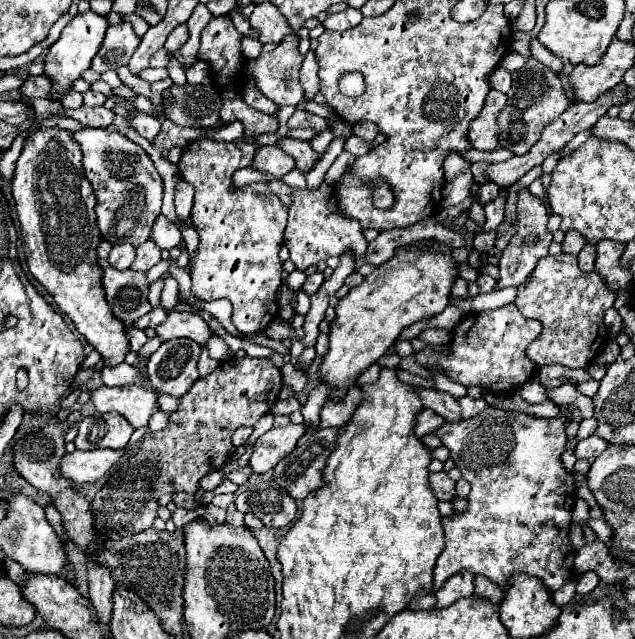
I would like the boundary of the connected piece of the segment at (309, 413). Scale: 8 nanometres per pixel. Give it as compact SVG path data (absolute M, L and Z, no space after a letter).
M319 384L307 398L307 404L301 408L303 416L305 416L305 426L307 428L315 428L319 424L319 412L325 404L325 400L329 398L331 386L329 384Z

